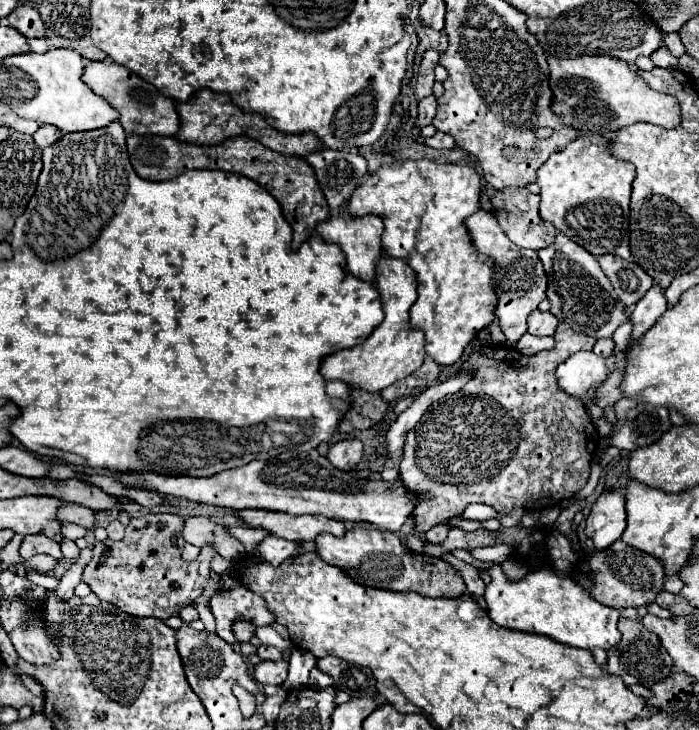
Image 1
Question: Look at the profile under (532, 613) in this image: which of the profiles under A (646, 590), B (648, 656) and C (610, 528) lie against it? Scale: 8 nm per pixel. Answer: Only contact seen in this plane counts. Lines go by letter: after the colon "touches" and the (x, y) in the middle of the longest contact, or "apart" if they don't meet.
A: touches (593, 597)
B: touches (620, 633)
C: apart

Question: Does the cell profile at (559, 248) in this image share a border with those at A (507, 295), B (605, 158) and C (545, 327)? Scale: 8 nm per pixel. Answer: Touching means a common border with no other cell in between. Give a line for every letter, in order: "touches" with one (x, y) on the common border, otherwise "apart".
A: touches (544, 272)
B: touches (578, 244)
C: touches (555, 316)

